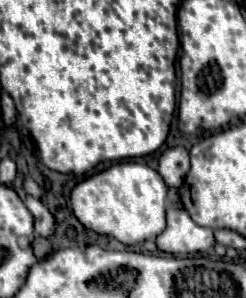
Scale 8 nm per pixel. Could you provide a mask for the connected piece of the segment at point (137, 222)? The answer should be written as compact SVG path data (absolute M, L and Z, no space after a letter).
M118 162L78 182L70 192L70 202L74 216L80 224L84 224L84 228L96 234L114 236L130 246L156 238L166 228L166 192L166 182L150 166L138 162Z

